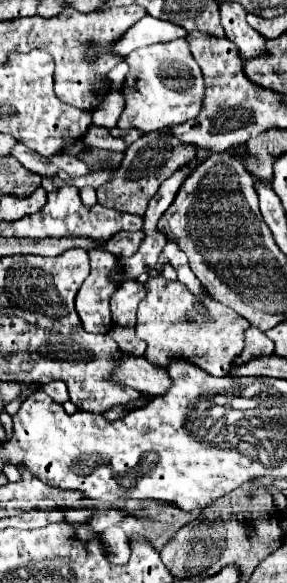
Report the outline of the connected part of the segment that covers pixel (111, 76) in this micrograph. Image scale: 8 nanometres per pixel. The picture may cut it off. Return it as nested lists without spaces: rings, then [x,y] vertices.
[[[121,62],[107,74],[107,79],[111,81],[111,89],[121,90],[123,83],[125,83],[125,75],[127,75],[128,71],[129,65],[127,62]]]

